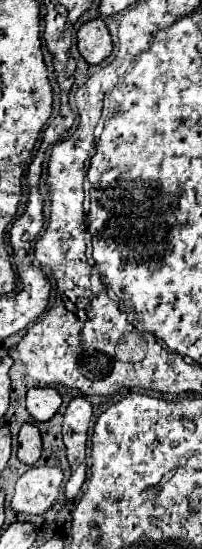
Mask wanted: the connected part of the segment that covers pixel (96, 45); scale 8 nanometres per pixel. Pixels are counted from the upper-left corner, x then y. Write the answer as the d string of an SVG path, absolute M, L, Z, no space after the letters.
M101 18L85 22L77 32L77 48L79 54L89 64L101 64L113 50L113 42L109 30Z

